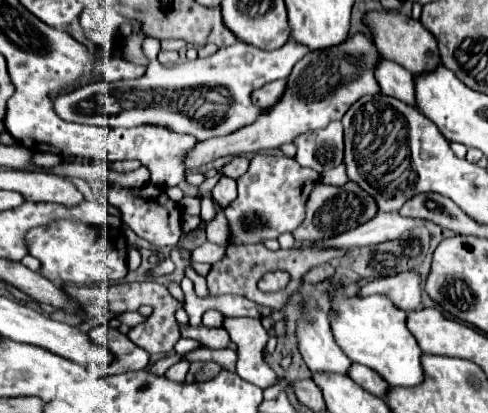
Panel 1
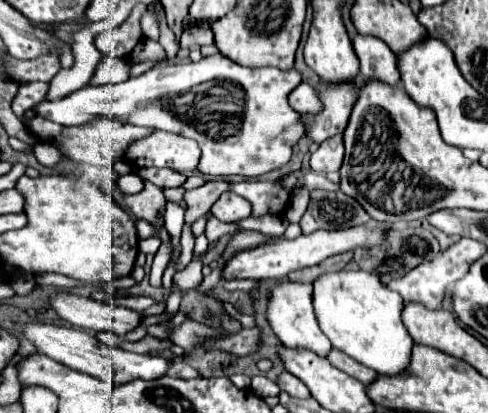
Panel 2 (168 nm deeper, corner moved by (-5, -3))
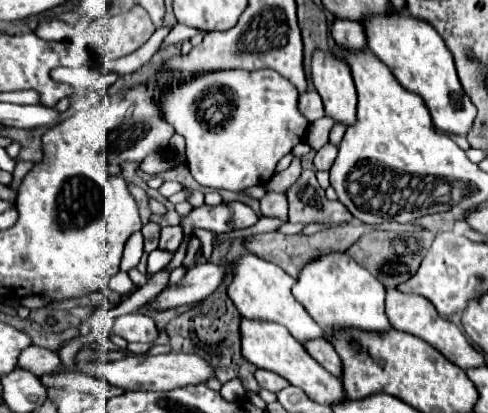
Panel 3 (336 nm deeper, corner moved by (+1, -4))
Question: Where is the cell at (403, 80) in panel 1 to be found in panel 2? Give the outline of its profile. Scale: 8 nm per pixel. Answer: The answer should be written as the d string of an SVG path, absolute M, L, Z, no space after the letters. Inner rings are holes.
M357 35L353 39L353 49L361 61L361 77L375 77L389 85L399 83L397 57L381 39L371 35Z

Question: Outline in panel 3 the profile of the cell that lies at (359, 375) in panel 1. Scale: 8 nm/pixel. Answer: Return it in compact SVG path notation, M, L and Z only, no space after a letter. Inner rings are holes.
M311 340L309 344L303 344L307 348L307 352L325 368L329 370L333 376L337 378L343 378L343 364L341 364L341 358L339 354L335 352L335 348L325 340Z

